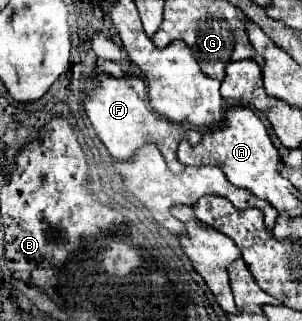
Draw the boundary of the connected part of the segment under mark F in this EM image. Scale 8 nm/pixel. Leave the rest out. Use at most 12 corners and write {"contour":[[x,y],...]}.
{"contour":[[98,73],[84,111],[114,159],[156,143],[180,173],[196,129],[156,115],[140,77]]}

